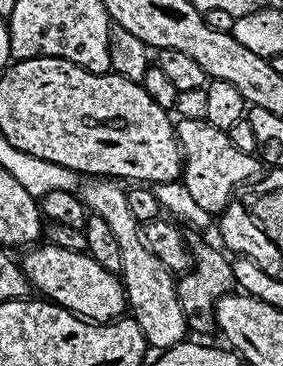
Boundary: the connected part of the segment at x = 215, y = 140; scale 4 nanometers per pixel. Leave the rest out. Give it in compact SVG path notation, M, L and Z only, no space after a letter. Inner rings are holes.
M180 118L175 128L182 159L182 183L189 200L200 210L212 216L219 215L220 211L227 208L233 194L257 177L257 155L239 151L229 140L228 131L214 128L214 124L206 120Z

